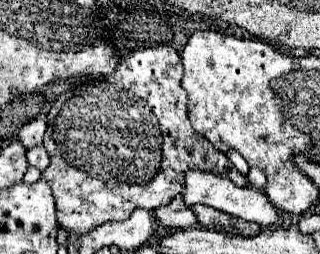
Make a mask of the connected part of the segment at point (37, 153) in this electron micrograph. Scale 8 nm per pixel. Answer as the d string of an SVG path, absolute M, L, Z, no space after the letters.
M36 145L32 149L26 151L26 159L28 159L28 165L30 167L36 167L38 171L44 171L48 167L48 153L44 149L44 145Z

